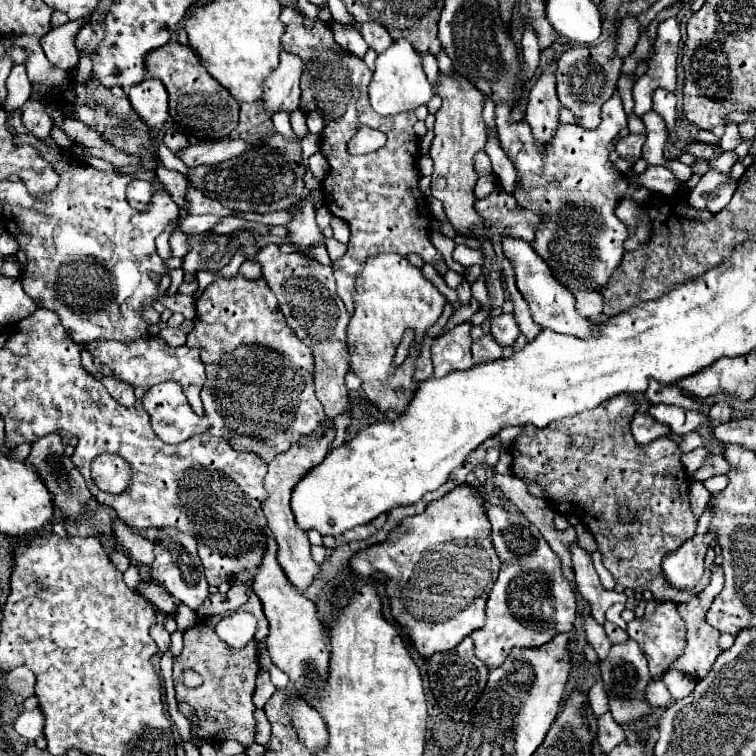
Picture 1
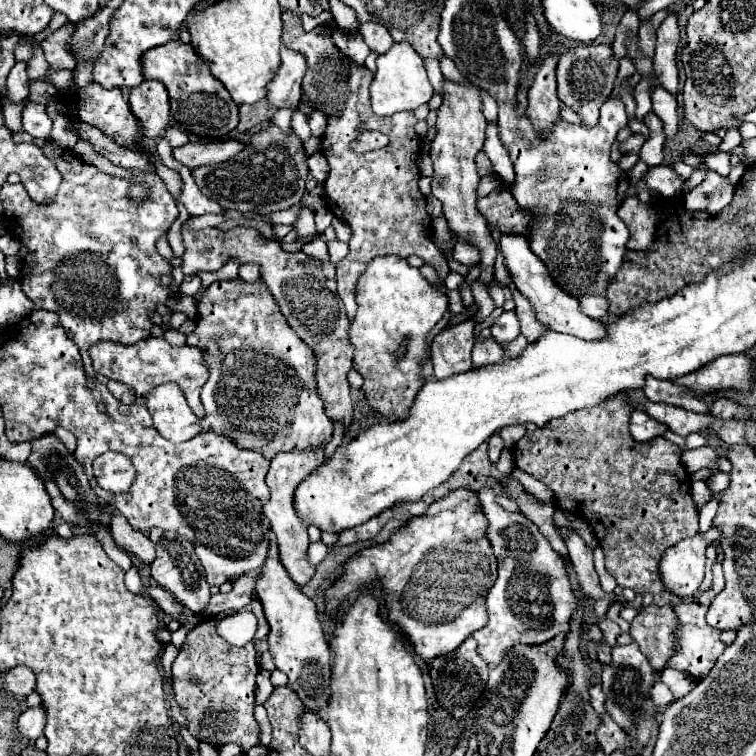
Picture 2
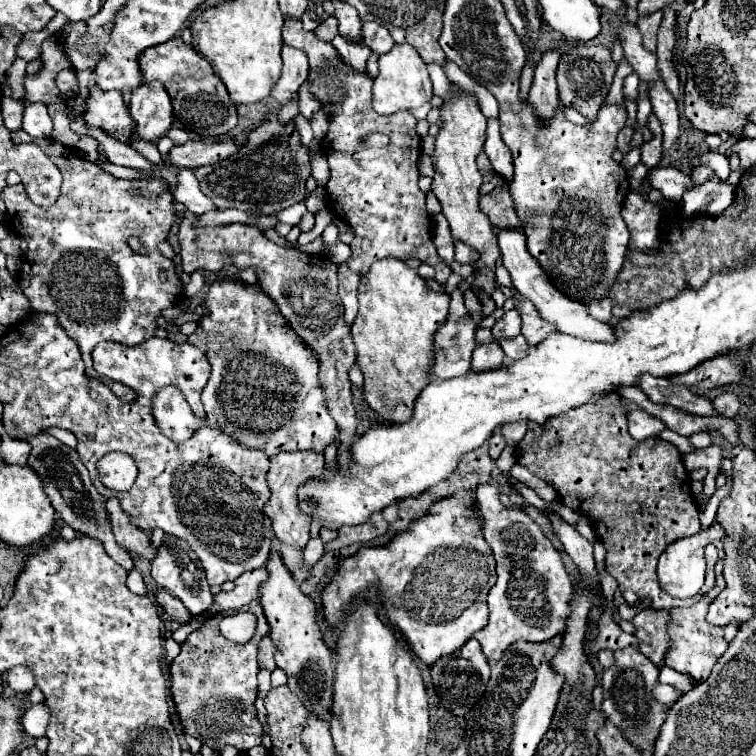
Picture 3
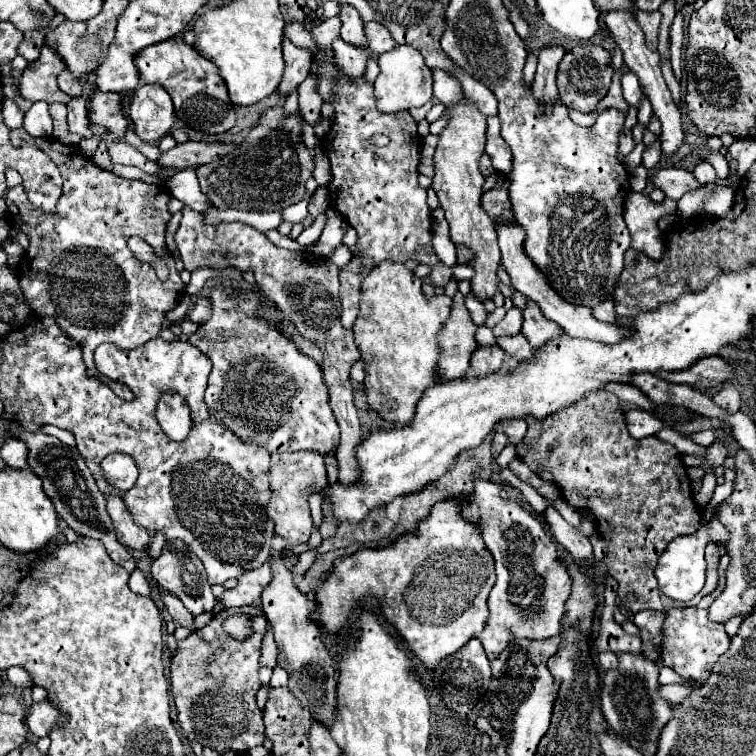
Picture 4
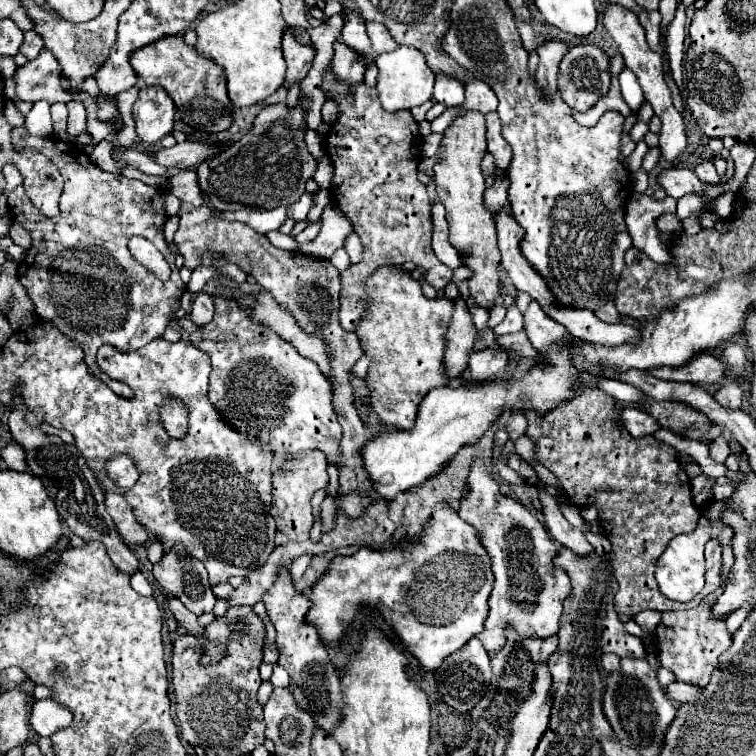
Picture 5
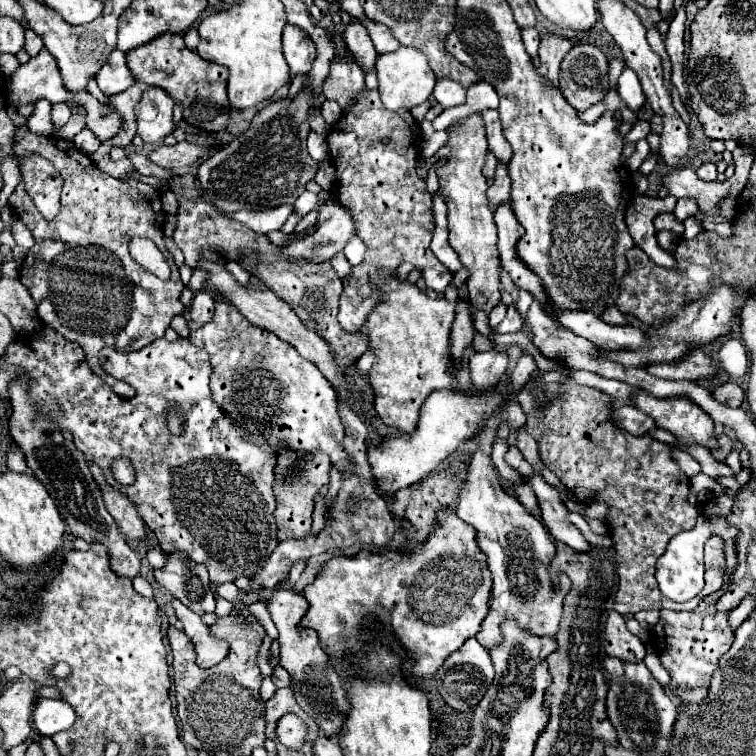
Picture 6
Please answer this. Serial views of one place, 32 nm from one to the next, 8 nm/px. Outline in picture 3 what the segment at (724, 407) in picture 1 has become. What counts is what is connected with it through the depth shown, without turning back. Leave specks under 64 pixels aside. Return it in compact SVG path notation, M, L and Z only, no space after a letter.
M724 390L722 394L718 394L714 398L714 406L726 416L726 418L732 418L738 414L738 408L740 408L740 398L736 392L732 390Z

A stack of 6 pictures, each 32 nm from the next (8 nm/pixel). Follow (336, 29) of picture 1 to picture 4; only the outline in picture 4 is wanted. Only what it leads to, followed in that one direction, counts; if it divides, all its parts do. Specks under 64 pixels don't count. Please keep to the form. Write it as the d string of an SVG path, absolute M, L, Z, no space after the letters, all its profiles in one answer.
M336 38L332 44L334 50L334 60L336 66L342 74L348 74L348 78L362 78L366 70L366 60L368 60L368 50L350 46L342 42L342 38Z

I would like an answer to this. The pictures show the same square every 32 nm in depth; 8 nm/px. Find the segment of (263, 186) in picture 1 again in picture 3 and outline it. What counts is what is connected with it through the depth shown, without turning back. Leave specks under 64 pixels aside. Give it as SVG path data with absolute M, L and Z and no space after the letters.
M268 112L264 122L248 134L246 144L242 144L236 154L224 162L194 170L200 190L218 206L218 210L236 208L256 214L272 214L304 200L304 184L310 172L310 150L302 146L294 120L282 124L278 112Z

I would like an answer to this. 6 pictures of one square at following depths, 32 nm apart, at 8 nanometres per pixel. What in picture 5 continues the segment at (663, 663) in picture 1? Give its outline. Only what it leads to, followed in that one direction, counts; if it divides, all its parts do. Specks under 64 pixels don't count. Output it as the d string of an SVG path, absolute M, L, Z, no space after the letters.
M644 610L644 612L638 612L638 614L634 616L634 620L636 620L636 622L644 628L644 632L648 634L648 638L646 638L646 650L648 650L648 652L654 650L652 644L650 644L650 636L654 634L654 630L656 630L660 618L662 618L662 614L660 614L658 610Z

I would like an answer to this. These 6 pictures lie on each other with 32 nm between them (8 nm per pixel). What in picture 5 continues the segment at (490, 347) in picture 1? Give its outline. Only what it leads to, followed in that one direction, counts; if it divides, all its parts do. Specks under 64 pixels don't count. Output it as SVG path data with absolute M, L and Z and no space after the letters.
M488 348L482 352L470 354L468 372L476 384L482 384L482 382L490 382L498 378L506 366L508 366L508 354L504 350Z

